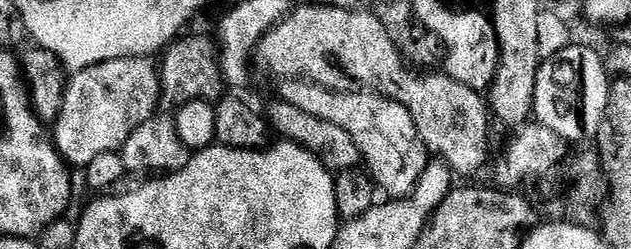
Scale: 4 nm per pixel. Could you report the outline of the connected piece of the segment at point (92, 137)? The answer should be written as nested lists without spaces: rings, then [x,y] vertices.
[[[153,57],[117,58],[89,66],[71,73],[66,83],[64,102],[58,118],[52,124],[52,137],[58,155],[71,167],[84,168],[96,160],[96,156],[104,156],[121,151],[122,145],[150,118],[159,113],[162,101],[162,76],[160,66]]]

